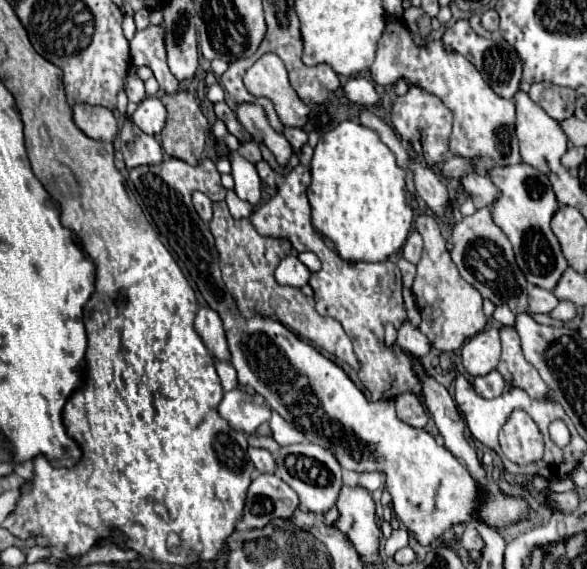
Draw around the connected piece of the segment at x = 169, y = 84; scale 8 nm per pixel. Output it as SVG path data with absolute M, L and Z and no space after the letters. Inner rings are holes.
M151 25L133 37L131 59L135 65L147 65L153 71L163 93L175 93L179 89L179 81L169 73L165 61L165 41L159 25Z

